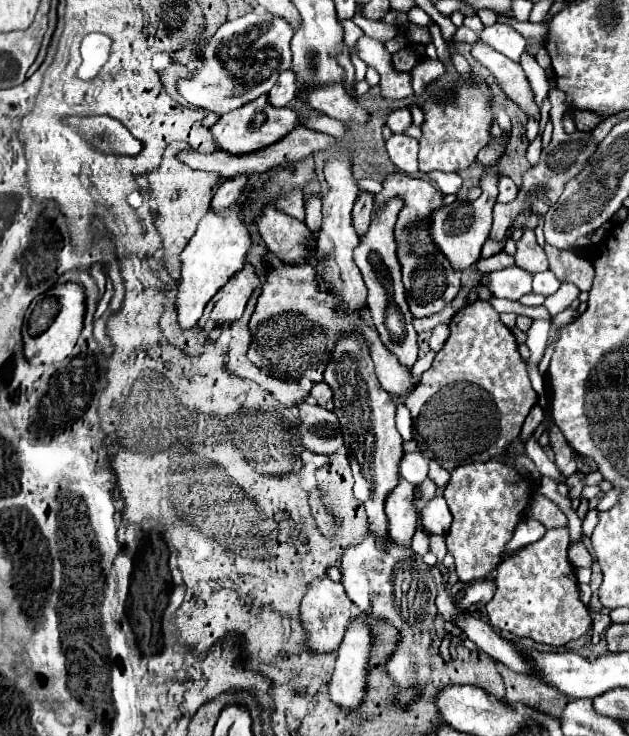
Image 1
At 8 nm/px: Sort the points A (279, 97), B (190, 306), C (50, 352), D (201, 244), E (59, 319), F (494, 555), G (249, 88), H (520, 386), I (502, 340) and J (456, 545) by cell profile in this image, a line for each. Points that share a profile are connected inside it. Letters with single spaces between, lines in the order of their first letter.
A
B D
C E
F J
G
H I

